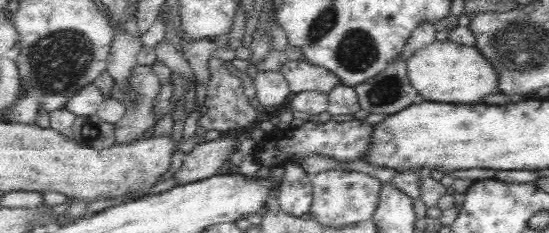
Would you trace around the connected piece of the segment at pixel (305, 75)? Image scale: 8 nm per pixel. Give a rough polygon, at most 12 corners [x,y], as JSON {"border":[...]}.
{"border":[[292,61],[281,75],[293,95],[303,91],[330,93],[344,86],[325,68]]}

